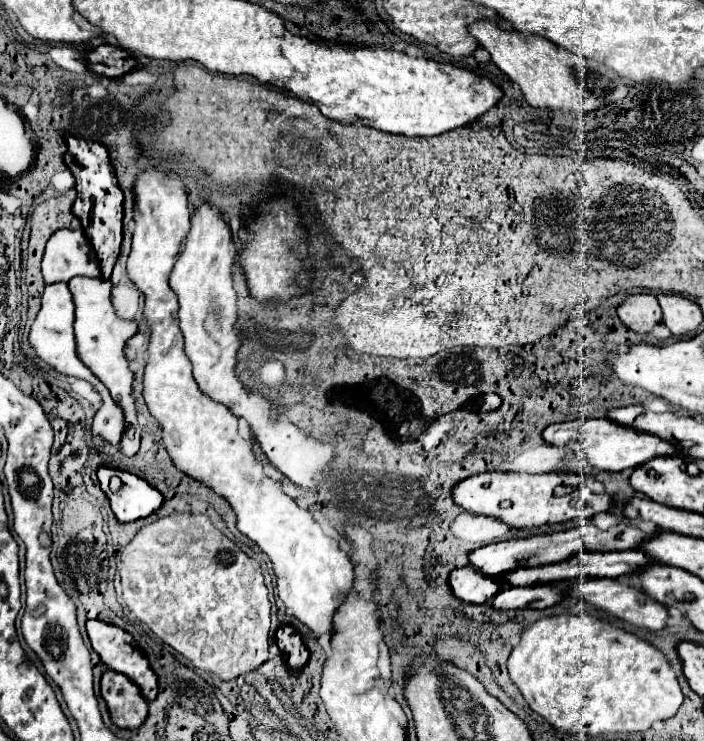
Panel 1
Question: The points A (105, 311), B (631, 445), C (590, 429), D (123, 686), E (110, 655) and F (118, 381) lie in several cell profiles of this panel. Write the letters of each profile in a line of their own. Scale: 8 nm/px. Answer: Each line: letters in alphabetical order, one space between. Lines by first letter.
A F
B C
D
E

